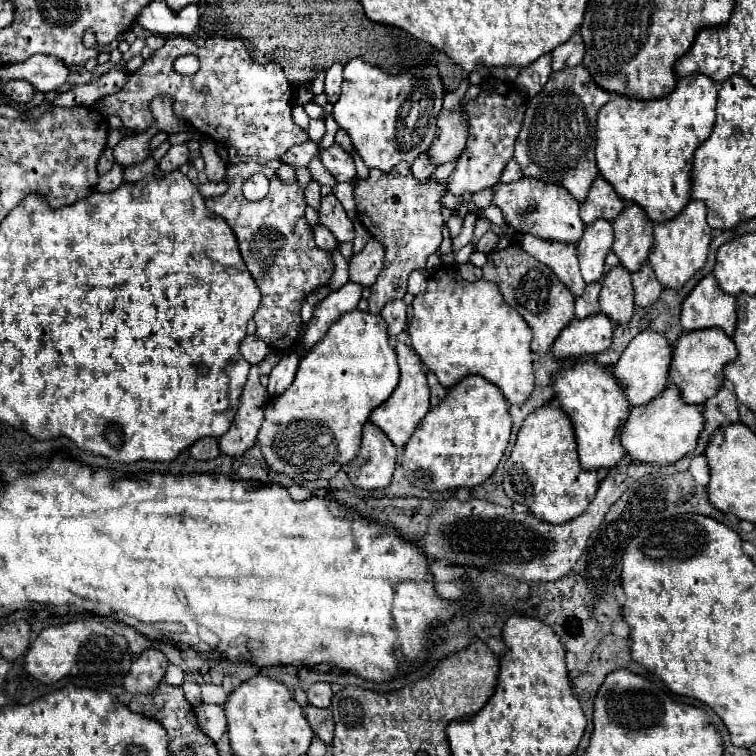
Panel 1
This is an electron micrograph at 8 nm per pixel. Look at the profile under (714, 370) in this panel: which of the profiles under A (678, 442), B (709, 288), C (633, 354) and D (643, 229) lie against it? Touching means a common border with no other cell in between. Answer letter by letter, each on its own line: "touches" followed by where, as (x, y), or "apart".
A: touches (681, 398)
B: touches (710, 327)
C: touches (669, 365)
D: apart

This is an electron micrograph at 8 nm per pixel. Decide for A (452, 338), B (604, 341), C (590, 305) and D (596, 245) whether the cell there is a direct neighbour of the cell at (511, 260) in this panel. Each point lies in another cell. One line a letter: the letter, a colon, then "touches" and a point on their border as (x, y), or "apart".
A: touches (516, 310)
B: touches (559, 333)
C: touches (574, 307)
D: apart

